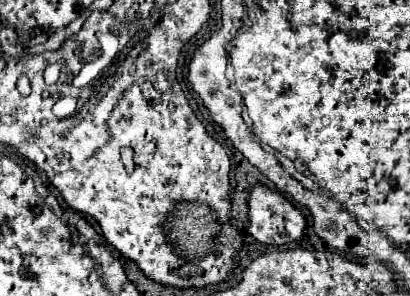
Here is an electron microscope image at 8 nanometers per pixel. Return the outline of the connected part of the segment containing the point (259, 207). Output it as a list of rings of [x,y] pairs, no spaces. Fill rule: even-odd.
[[[256,184],[250,192],[250,228],[248,232],[262,244],[284,246],[304,236],[306,218],[288,202],[280,192],[272,192],[262,184]]]

